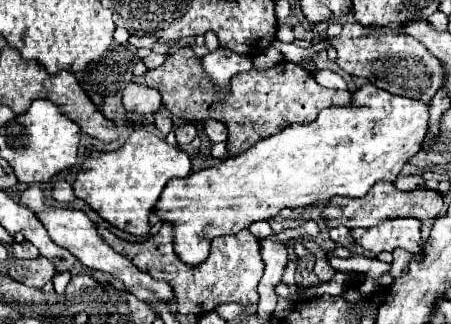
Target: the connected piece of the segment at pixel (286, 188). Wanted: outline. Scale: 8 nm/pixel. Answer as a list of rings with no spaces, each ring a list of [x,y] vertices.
[[[374,84],[362,86],[354,92],[354,102],[348,106],[324,108],[310,124],[290,124],[282,132],[256,142],[244,154],[226,158],[218,166],[192,172],[186,178],[176,178],[164,188],[156,212],[164,222],[174,224],[174,250],[186,264],[200,264],[208,256],[210,242],[216,236],[236,234],[256,220],[270,220],[282,208],[302,208],[316,202],[328,202],[332,196],[364,196],[374,182],[394,182],[402,166],[412,158],[428,132],[430,104],[414,98],[398,98]]]

